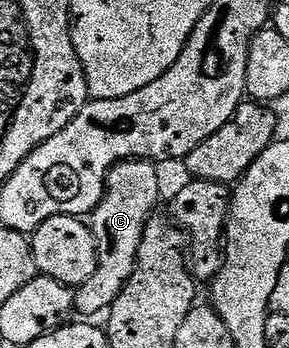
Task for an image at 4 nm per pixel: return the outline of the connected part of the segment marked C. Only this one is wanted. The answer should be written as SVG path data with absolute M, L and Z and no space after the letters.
M127 159L109 170L109 176L105 178L105 195L91 216L97 250L95 273L87 277L87 281L83 281L75 291L75 311L78 316L104 316L115 297L119 297L123 285L127 285L137 264L143 229L151 218L149 210L161 195L161 179L153 167L156 166L148 159Z

